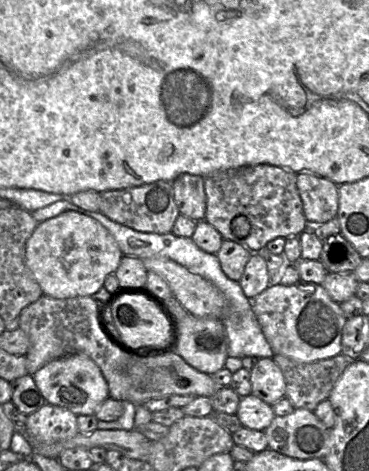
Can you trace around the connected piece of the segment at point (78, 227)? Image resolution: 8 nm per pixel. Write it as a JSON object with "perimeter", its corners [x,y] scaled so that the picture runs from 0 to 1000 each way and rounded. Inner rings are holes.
{"perimeter":[[[176,448],[103,473],[70,516],[68,558],[114,611],[117,626],[173,635],[255,626],[279,609],[290,586],[314,577],[331,546],[306,499],[268,469],[206,448]]]}

